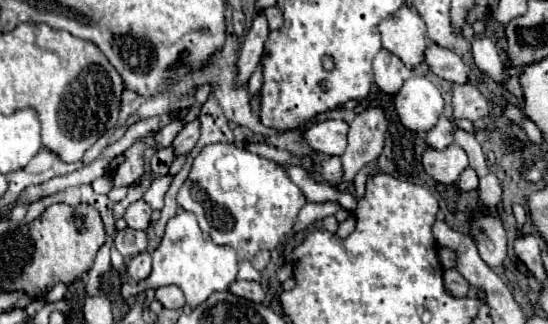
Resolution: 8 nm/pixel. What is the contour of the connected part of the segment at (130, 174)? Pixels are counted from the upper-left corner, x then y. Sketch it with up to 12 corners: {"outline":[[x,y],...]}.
{"outline":[[156,133],[140,137],[124,151],[114,187],[130,187],[144,173],[144,153],[158,149]]}

